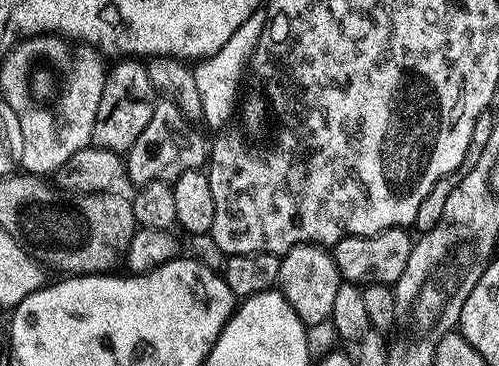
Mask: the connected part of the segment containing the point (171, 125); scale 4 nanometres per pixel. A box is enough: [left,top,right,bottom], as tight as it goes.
[125,98,209,185]

